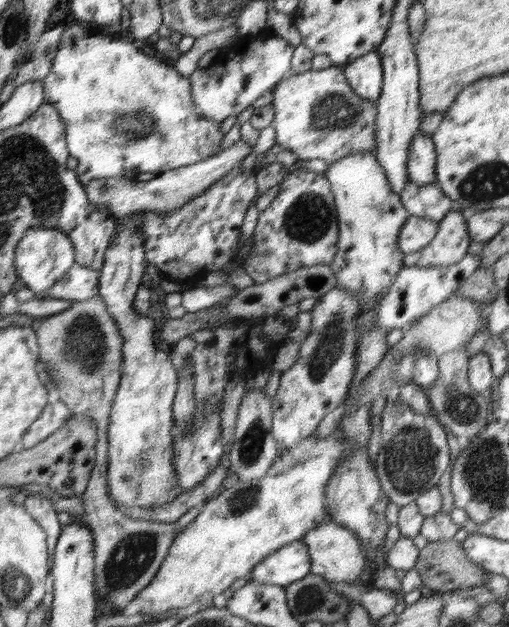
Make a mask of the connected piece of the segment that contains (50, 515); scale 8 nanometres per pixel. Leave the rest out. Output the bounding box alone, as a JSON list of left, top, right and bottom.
[23,496,63,570]

